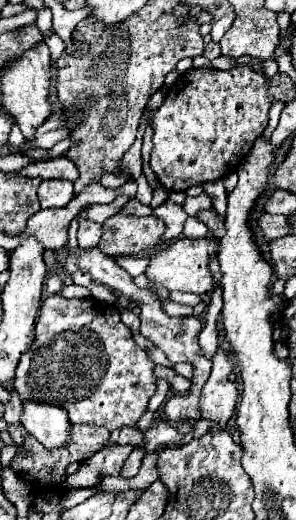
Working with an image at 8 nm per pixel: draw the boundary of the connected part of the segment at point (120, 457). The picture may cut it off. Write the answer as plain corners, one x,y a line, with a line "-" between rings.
111,446
105,450
95,452
89,460
85,460
79,470
75,474
67,474
67,480
63,482
63,486
67,486
63,492
73,492
75,488
93,488
95,484
91,484
91,478
97,478
99,474
105,476
119,476
121,464
125,462
125,458
133,452
133,446

